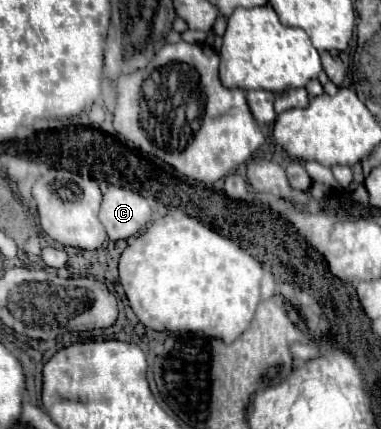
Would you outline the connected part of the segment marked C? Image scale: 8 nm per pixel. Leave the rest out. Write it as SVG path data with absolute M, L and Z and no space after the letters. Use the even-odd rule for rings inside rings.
M109 185L103 193L99 219L111 241L137 235L151 217L151 207L145 197L135 191Z

